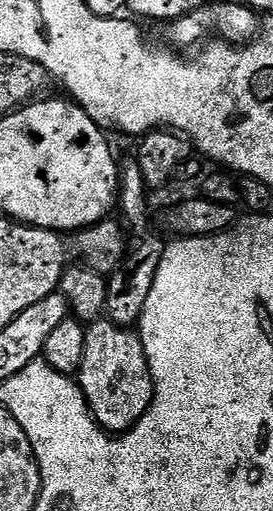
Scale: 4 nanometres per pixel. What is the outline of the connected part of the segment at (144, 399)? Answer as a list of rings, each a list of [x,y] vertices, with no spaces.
[[[101,317],[89,322],[86,327],[86,349],[82,349],[82,365],[78,372],[80,392],[88,403],[91,418],[101,423],[108,433],[123,433],[129,431],[139,419],[148,412],[152,405],[154,384],[148,364],[148,354],[142,345],[139,334],[135,330],[119,327],[107,317]]]

